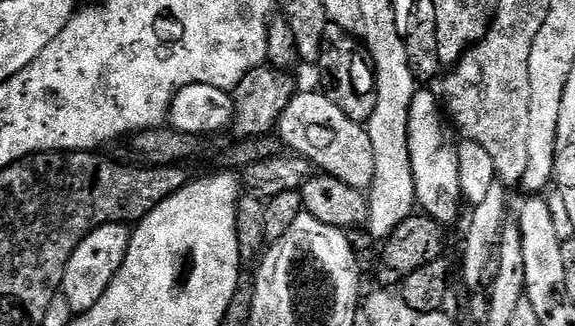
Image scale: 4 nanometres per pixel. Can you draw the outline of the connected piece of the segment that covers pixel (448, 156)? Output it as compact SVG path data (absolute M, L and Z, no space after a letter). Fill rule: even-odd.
M429 88L418 89L411 100L407 128L407 136L412 140L409 155L411 156L411 172L415 176L417 206L446 228L452 227L452 222L460 216L461 206L463 207L459 184L458 143L453 142L452 133L454 134L454 131L443 113L443 106L438 95L436 98Z

